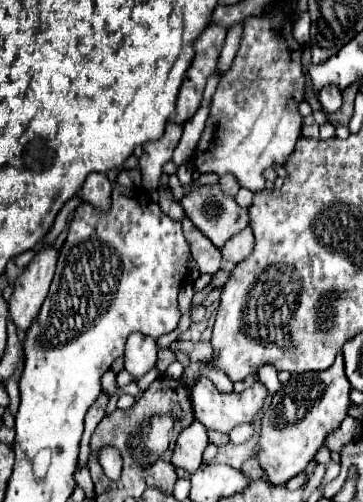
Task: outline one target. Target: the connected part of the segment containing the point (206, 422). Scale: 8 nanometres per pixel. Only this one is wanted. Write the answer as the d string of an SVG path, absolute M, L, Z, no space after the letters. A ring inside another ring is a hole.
M200 377L194 381L194 389L192 389L192 405L194 405L194 413L196 419L206 427L206 429L214 429L220 433L230 433L232 427L240 425L240 421L252 421L254 415L258 413L258 409L264 405L268 391L262 383L254 383L250 389L242 391L242 393L220 393L214 383L206 377Z

